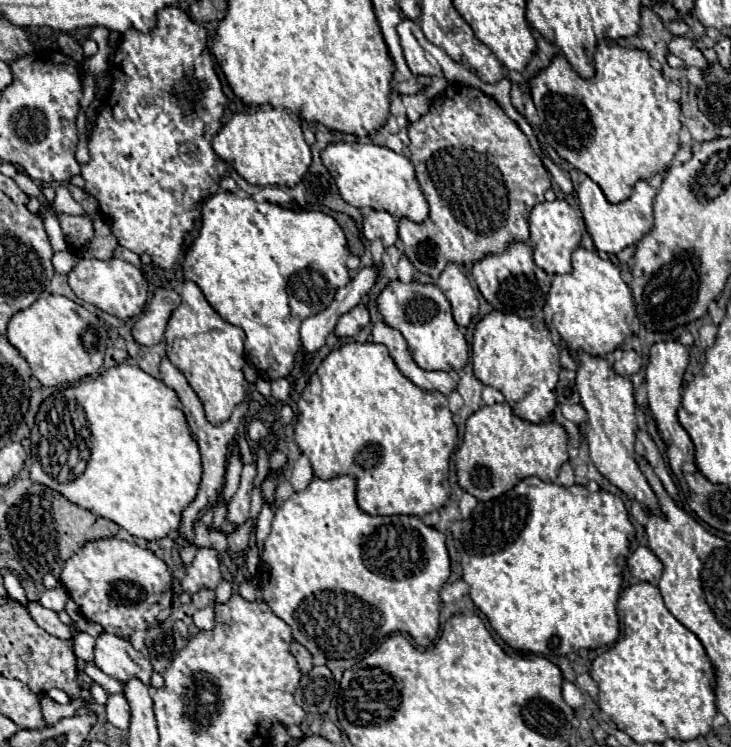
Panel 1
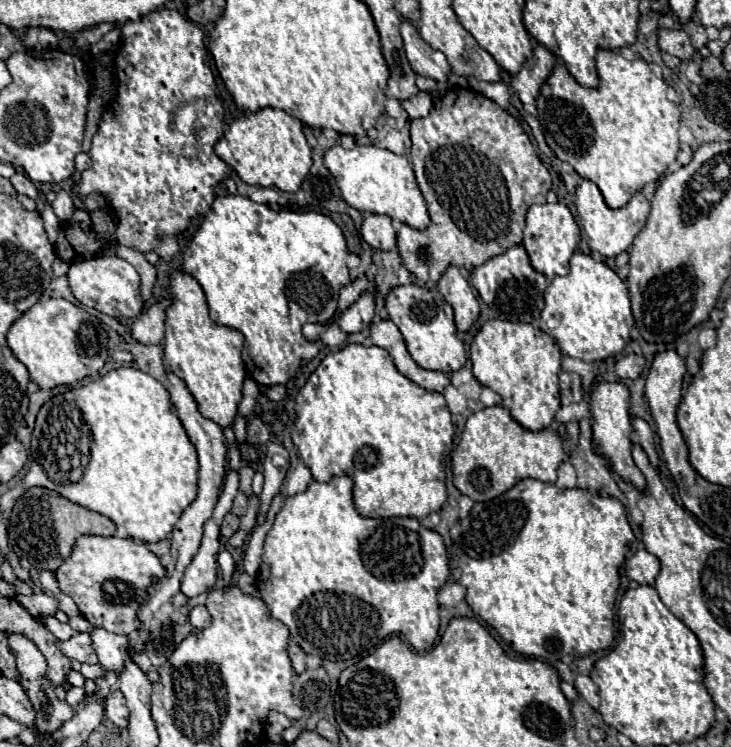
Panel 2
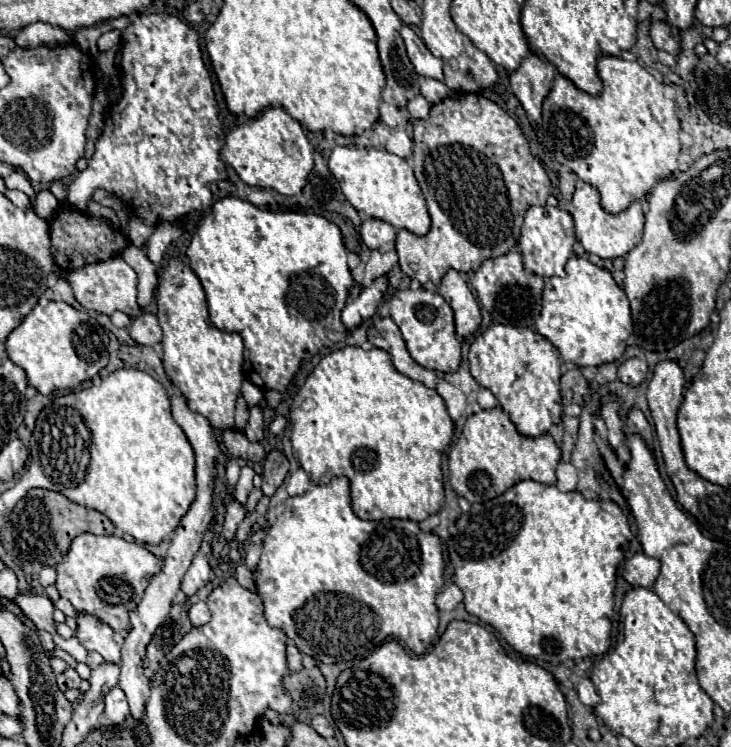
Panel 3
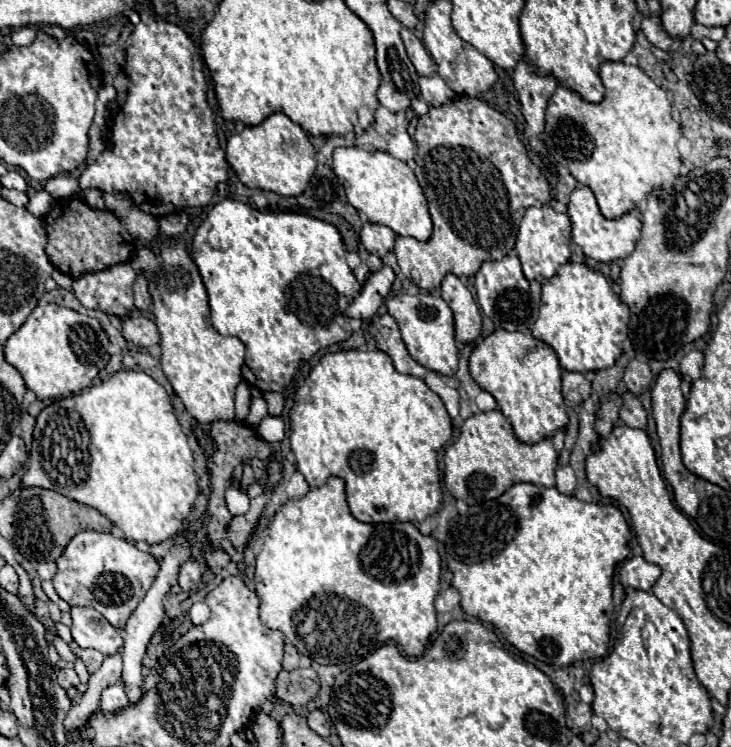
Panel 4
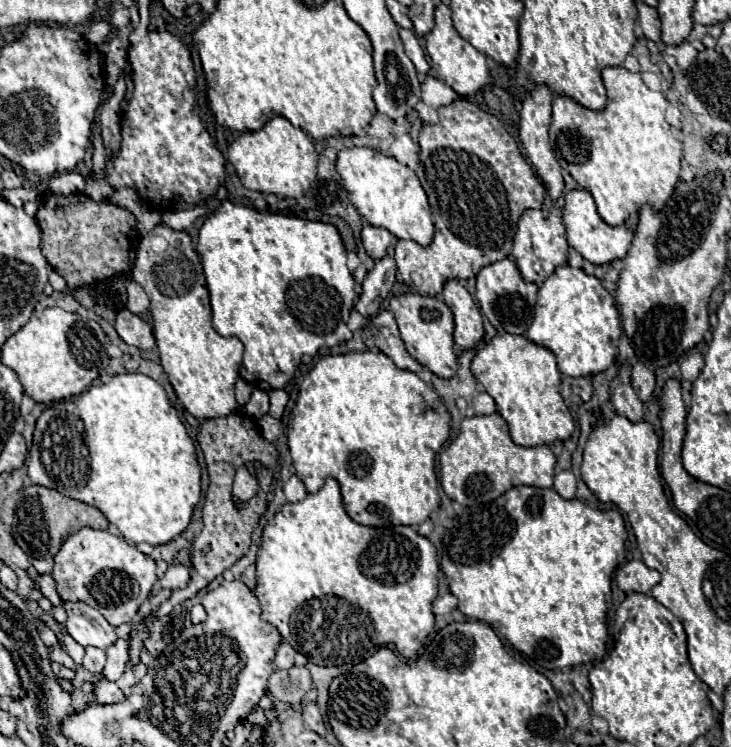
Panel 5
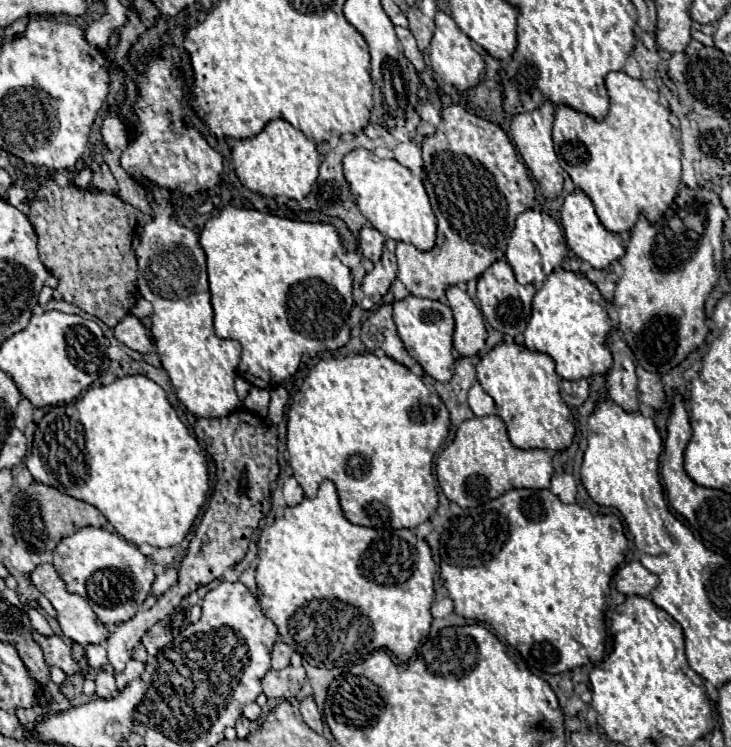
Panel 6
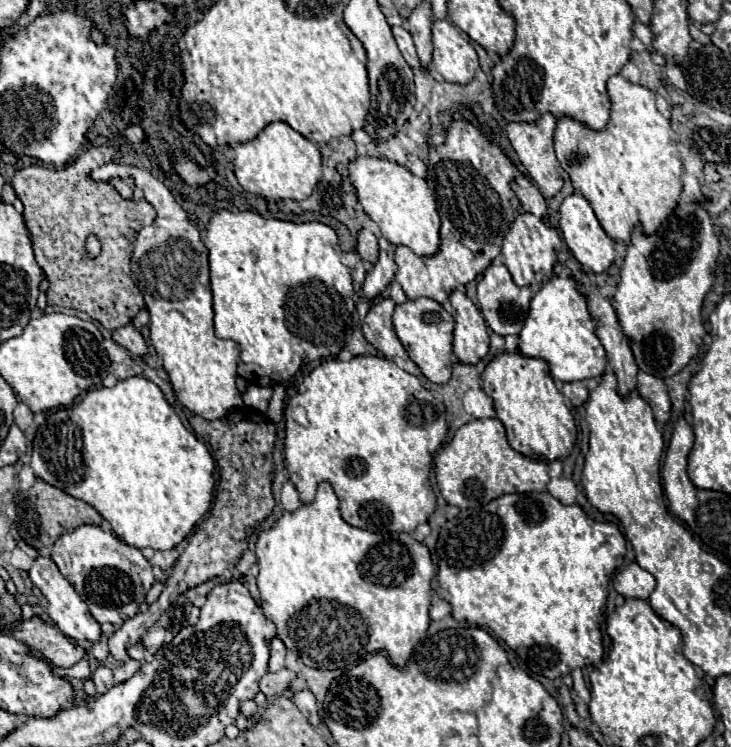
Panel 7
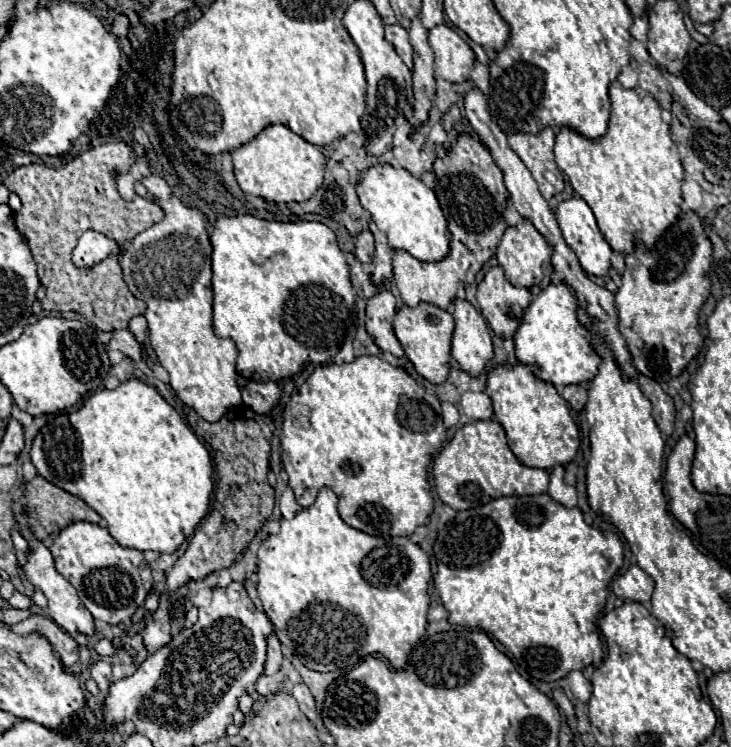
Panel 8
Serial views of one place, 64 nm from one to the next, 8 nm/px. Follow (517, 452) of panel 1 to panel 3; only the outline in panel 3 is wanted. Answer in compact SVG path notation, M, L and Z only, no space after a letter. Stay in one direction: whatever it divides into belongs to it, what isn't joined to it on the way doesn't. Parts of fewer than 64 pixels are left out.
M496 406L492 410L472 414L466 420L458 442L448 452L448 478L452 490L474 504L492 500L504 494L512 484L518 484L522 480L554 484L558 462L560 448L554 444L550 434L542 434L538 438L520 436L508 414L500 406Z

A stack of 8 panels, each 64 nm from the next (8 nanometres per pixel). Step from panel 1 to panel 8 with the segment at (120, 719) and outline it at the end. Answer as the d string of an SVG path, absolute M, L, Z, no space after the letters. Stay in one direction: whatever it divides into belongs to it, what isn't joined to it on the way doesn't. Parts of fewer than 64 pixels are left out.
M98 660L98 662L92 664L90 672L92 672L92 678L98 682L98 688L100 688L102 692L106 692L108 686L110 686L110 672L112 672L112 670L110 670L110 662Z

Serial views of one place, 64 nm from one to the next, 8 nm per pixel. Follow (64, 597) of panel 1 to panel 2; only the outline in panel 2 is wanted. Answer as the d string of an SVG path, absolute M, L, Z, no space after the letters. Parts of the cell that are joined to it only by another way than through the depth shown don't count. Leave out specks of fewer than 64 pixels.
M44 592L32 594L32 596L22 596L22 594L18 594L16 600L18 600L18 602L30 612L30 616L40 624L42 624L44 617L53 615L58 610L56 598L50 596L50 594L44 594Z

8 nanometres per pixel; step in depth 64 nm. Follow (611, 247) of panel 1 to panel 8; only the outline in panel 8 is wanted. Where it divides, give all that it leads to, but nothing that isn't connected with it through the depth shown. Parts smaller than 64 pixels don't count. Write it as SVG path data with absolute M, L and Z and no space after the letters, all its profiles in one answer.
M572 196L570 200L560 202L560 206L556 208L556 220L558 220L558 226L562 230L562 236L564 236L566 244L578 256L578 262L584 268L584 272L592 274L592 276L604 276L610 268L612 250L610 250L608 242L604 240L604 236L600 234L600 230L596 226L596 218L594 218L590 206L580 196Z

